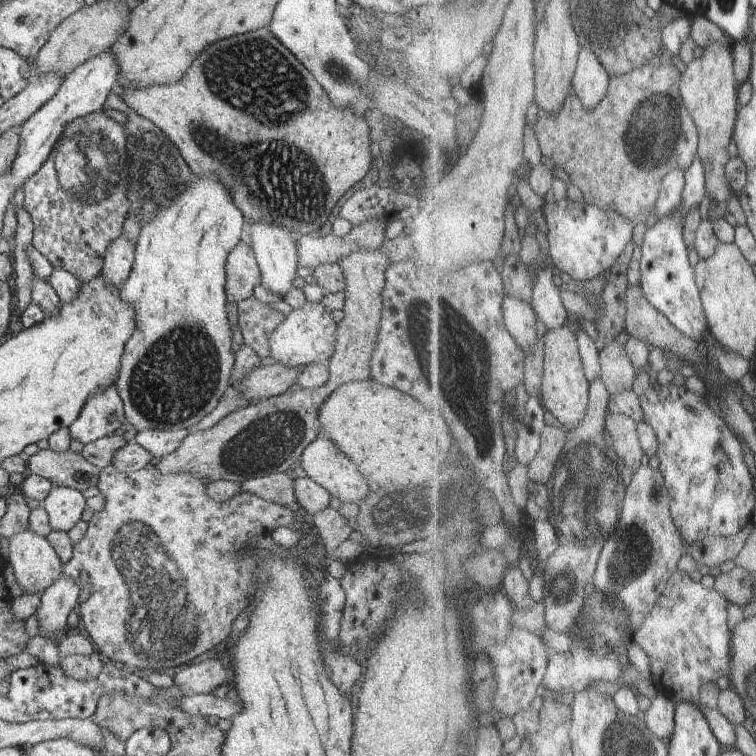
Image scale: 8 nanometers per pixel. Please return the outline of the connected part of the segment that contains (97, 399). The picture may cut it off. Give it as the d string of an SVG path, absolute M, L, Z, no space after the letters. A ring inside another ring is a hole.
M114 384L91 394L78 418L69 426L71 438L88 444L110 436L126 424L123 408L123 400Z

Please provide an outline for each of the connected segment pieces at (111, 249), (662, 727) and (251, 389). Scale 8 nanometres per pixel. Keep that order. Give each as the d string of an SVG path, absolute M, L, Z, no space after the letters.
M122 234L108 246L105 253L104 266L99 274L114 288L121 289L129 278L135 258L135 243Z
M665 692L652 700L652 706L645 713L649 727L660 738L672 740L677 729L677 708L679 703Z
M265 361L242 380L241 394L246 399L267 399L285 393L297 386L297 380L304 366L284 366L278 362Z

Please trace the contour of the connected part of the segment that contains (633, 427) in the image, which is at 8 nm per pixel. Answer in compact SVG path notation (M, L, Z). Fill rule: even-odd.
M610 412L607 427L613 436L614 446L624 457L625 463L639 470L644 466L647 452L640 434L641 423L627 414Z

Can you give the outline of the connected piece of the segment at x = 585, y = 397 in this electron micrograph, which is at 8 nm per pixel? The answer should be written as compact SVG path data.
M567 325L545 334L546 374L543 400L550 410L568 430L581 426L591 407L591 388L593 382L587 375L587 368L581 351L579 332Z

